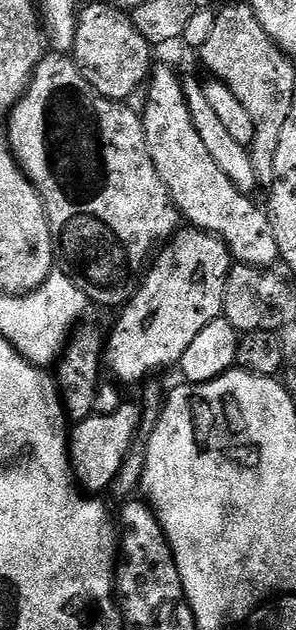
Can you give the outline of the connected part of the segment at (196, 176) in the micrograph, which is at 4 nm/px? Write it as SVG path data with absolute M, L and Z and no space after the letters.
M156 64L151 70L149 78L148 103L143 113L145 139L149 147L149 155L157 167L157 175L161 175L161 183L165 183L170 204L178 209L182 220L190 228L200 229L211 233L214 237L227 245L232 258L240 265L254 265L256 267L271 267L279 261L277 239L273 239L271 218L262 208L259 209L251 202L252 198L246 193L237 191L229 179L225 179L225 171L213 163L213 155L205 147L201 135L197 135L197 127L193 123L193 115L189 115L189 103L185 103L185 91L180 74L175 74L167 65Z

